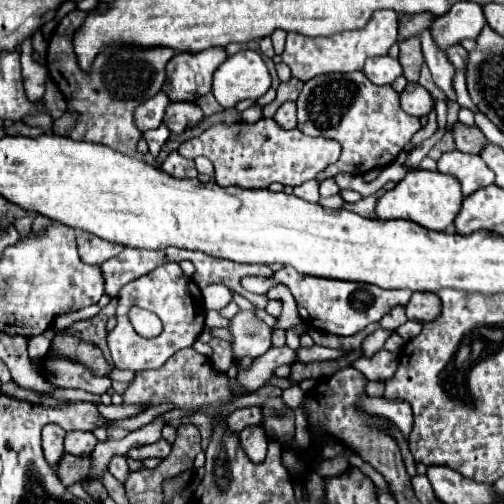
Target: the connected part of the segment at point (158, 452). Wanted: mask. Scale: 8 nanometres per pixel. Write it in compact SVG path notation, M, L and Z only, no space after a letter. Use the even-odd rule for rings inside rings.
M162 438L154 444L148 444L148 446L140 446L140 448L132 448L128 452L128 458L134 458L134 460L146 460L146 458L164 458L166 454L170 452L170 444Z

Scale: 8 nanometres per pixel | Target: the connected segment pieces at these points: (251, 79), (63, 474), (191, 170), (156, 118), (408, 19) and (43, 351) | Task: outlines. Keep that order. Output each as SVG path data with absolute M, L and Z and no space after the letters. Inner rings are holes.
M252 50L236 52L214 72L212 94L222 108L234 108L244 98L258 100L268 88L268 68L262 56Z
M66 454L56 474L62 480L62 484L74 484L74 482L86 482L88 470L90 470L90 458L76 458Z
M172 152L172 154L164 160L162 170L168 172L170 176L174 176L174 178L196 178L196 176L198 176L194 162L178 156L178 152Z
M158 92L154 98L142 102L136 112L134 112L134 124L140 132L146 132L146 130L154 130L162 124L162 116L164 116L164 110L168 106L168 96L164 92Z
M426 12L422 16L400 16L398 20L398 42L418 36L422 30L430 26L430 16Z
M49 328L40 336L29 338L27 348L29 357L31 359L43 358L49 351L49 347L53 338L58 334L68 335L69 332L66 329L55 330Z

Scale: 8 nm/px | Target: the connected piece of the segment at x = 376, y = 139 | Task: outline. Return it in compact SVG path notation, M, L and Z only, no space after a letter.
M362 72L322 74L308 80L296 100L296 106L298 130L304 134L322 134L342 146L338 162L322 170L316 176L318 182L334 178L340 172L364 176L374 168L386 168L422 128L418 118L408 116L400 108L398 94L392 90L392 86L370 84Z

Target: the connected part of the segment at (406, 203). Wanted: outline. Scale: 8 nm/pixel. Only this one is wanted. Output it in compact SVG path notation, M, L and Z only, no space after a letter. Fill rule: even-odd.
M412 170L406 174L404 180L400 180L392 190L388 190L384 196L376 202L376 218L378 220L410 220L416 224L422 224L428 230L444 232L452 226L456 214L460 212L464 196L458 192L458 180L450 180L450 176L442 176L440 172L426 172L426 170Z

